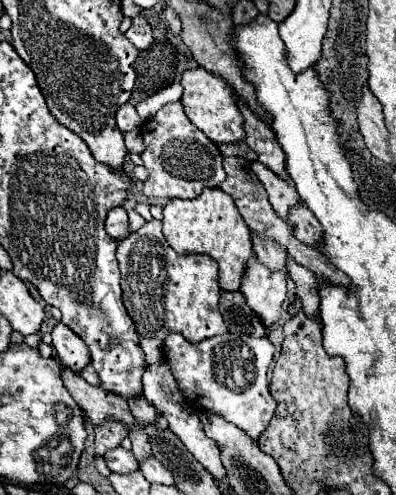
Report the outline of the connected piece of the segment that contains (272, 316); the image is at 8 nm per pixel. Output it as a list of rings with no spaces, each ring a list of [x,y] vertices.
[[[251,258],[241,282],[241,294],[249,308],[257,312],[265,328],[271,330],[279,320],[281,306],[287,298],[287,276],[283,272],[273,272]]]

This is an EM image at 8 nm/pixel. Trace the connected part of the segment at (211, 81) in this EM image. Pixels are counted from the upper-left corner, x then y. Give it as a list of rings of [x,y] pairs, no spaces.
[[[191,68],[183,72],[181,78],[183,84],[183,96],[181,104],[185,108],[187,118],[215,144],[229,144],[229,142],[239,142],[245,140],[245,130],[243,130],[243,116],[237,108],[237,102],[233,98],[233,92],[229,86],[225,86],[225,80],[219,80],[219,76],[207,72],[205,68]]]

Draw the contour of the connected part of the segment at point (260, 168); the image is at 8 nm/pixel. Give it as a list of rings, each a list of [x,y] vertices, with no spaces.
[[[259,160],[251,164],[253,172],[257,174],[257,178],[263,182],[267,194],[269,194],[269,202],[273,206],[273,210],[287,222],[287,212],[291,206],[295,206],[299,202],[297,190],[293,188],[293,182],[285,182],[281,180],[277,174],[273,174],[265,164],[261,164]]]

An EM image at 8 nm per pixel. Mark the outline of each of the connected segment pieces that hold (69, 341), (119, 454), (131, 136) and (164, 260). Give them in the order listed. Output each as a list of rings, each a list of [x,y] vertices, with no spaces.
[[[57,324],[51,334],[53,334],[53,348],[57,350],[61,364],[79,372],[85,364],[91,362],[89,348],[85,348],[85,342],[71,328]]]
[[[121,446],[105,452],[105,462],[107,462],[107,468],[111,472],[117,472],[117,474],[129,474],[133,470],[137,470],[137,460],[133,460],[133,454]]]
[[[127,132],[125,134],[125,144],[127,144],[129,152],[135,152],[135,154],[143,152],[143,140],[141,140],[139,132]]]
[[[151,220],[117,246],[123,304],[135,322],[137,334],[141,338],[163,340],[167,334],[179,332],[189,342],[225,334],[227,326],[217,306],[221,294],[217,284],[217,262],[203,254],[175,252],[167,244],[161,226],[161,220]]]

